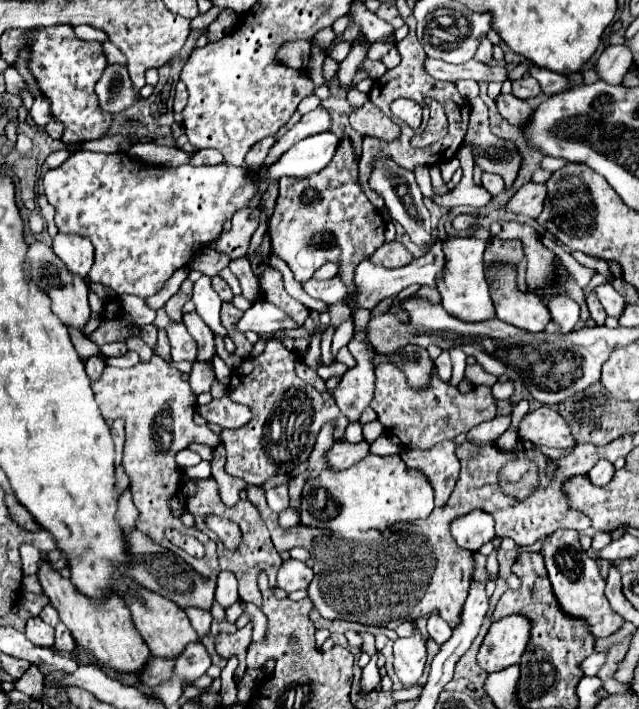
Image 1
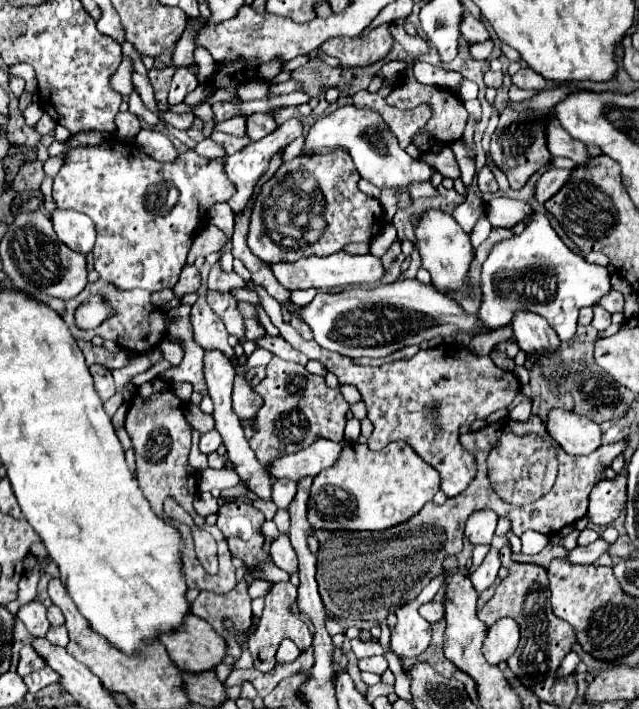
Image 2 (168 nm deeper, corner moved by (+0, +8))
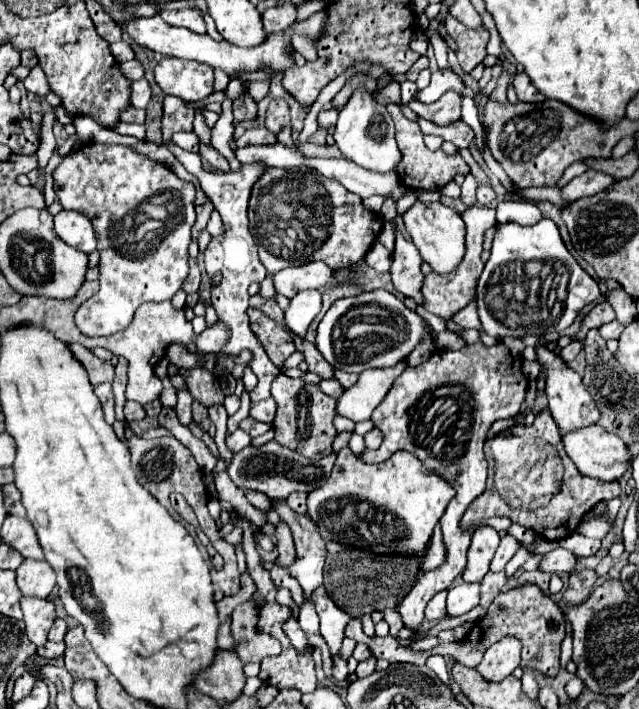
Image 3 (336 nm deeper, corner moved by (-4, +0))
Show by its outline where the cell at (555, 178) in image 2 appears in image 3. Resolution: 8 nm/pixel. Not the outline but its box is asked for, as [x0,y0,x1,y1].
[561,170,615,204]

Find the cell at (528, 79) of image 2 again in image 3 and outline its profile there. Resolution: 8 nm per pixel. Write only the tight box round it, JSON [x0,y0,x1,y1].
[513,72,545,102]

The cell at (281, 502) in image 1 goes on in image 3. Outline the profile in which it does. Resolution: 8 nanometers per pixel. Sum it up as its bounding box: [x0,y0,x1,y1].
[287,492,307,514]

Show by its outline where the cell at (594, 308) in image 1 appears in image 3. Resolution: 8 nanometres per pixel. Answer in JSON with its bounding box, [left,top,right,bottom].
[599,320,623,340]

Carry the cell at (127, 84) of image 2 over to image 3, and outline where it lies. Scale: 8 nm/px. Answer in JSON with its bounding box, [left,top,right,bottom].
[131,80,151,108]

